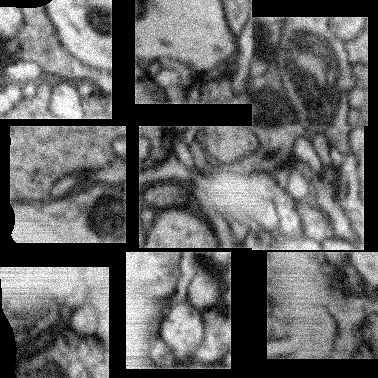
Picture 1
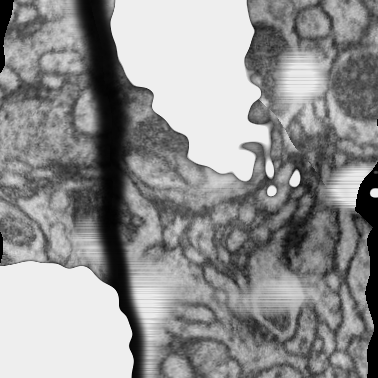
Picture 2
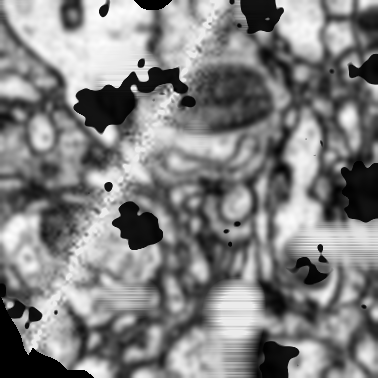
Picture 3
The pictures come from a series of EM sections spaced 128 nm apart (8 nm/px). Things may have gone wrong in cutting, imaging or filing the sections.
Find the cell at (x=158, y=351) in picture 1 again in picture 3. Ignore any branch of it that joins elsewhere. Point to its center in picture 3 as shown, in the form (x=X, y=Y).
(x=124, y=323)

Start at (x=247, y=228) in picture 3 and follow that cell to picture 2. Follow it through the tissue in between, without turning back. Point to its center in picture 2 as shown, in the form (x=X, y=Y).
(x=227, y=212)

